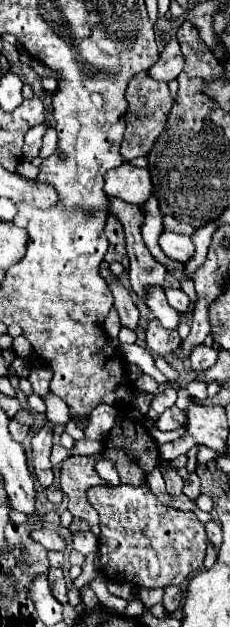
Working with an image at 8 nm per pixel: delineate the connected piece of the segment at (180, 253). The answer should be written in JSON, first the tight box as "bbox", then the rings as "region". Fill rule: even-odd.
{"bbox":[159,231,195,263],"region":[[[173,231],[161,233],[159,247],[169,259],[179,261],[179,263],[187,263],[191,259],[191,255],[195,253],[195,247],[191,245],[191,237],[179,235],[179,233],[173,233]]]}

